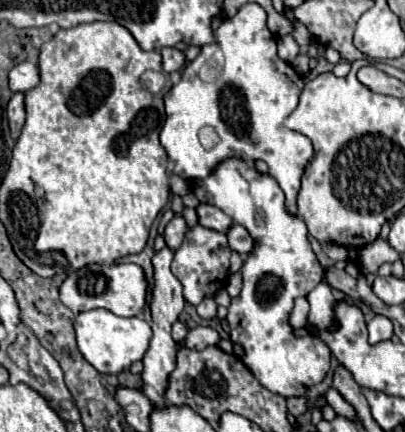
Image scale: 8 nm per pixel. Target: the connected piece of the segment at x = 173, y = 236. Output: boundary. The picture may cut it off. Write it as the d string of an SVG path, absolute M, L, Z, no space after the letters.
M175 215L175 217L167 223L167 227L165 227L165 241L167 241L167 245L169 245L173 251L179 249L181 241L183 241L183 237L185 237L185 233L187 233L187 229L189 229L189 225L187 225L187 221L185 221L183 215Z

